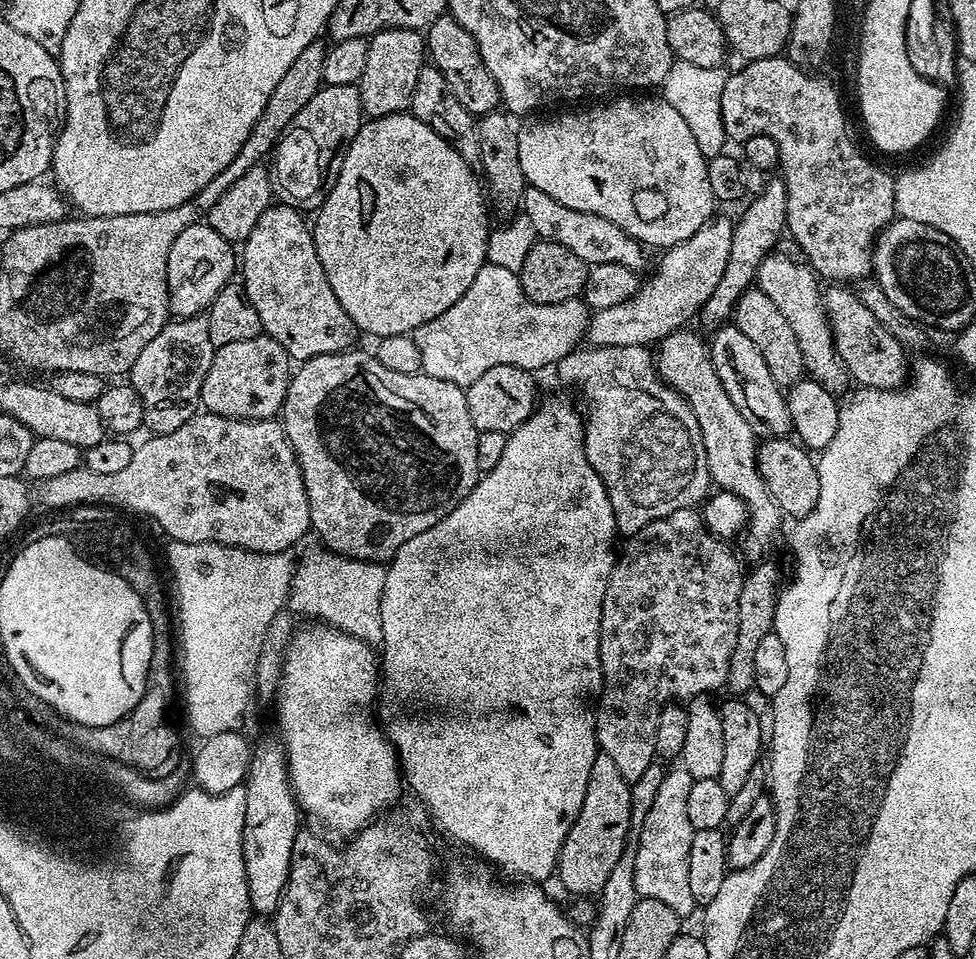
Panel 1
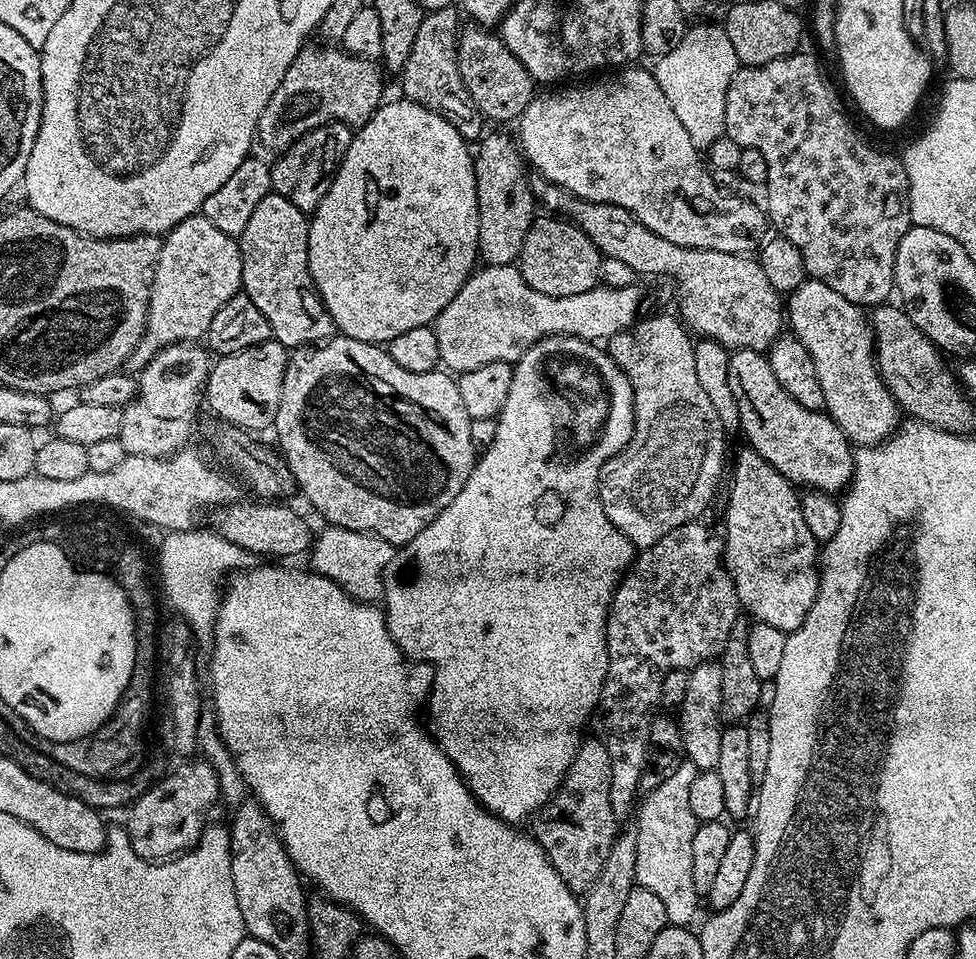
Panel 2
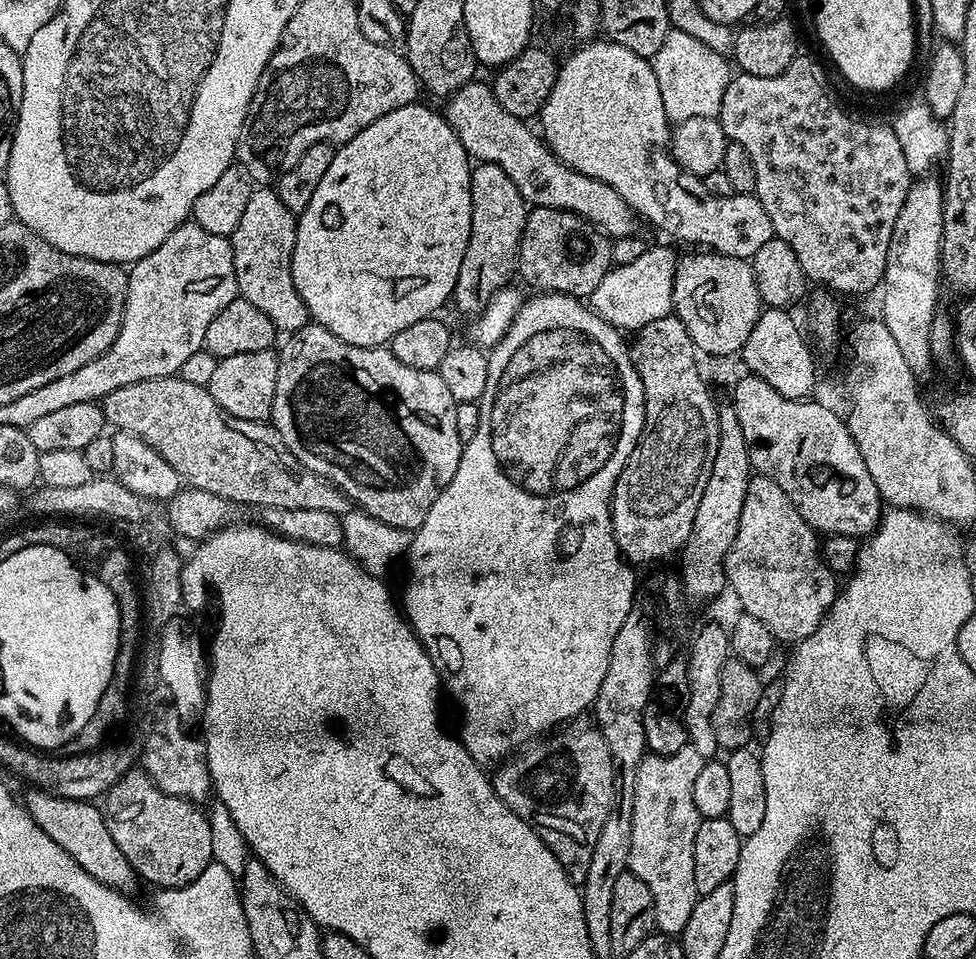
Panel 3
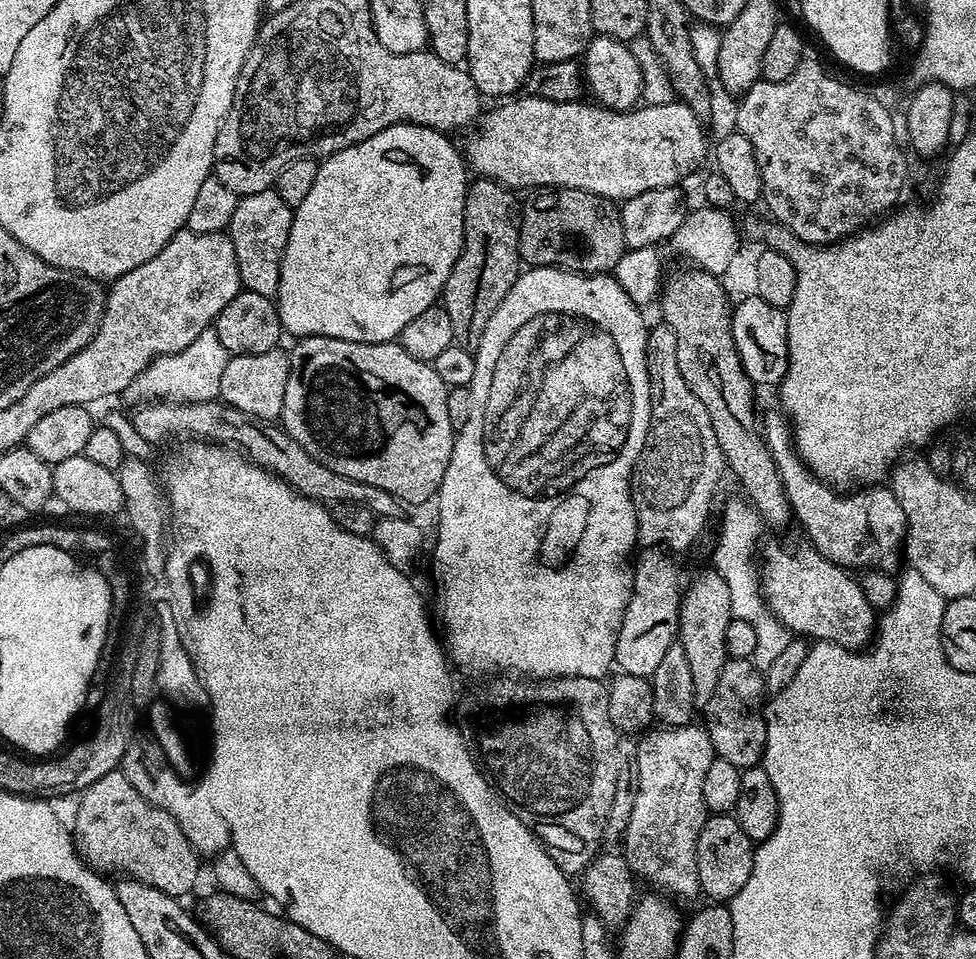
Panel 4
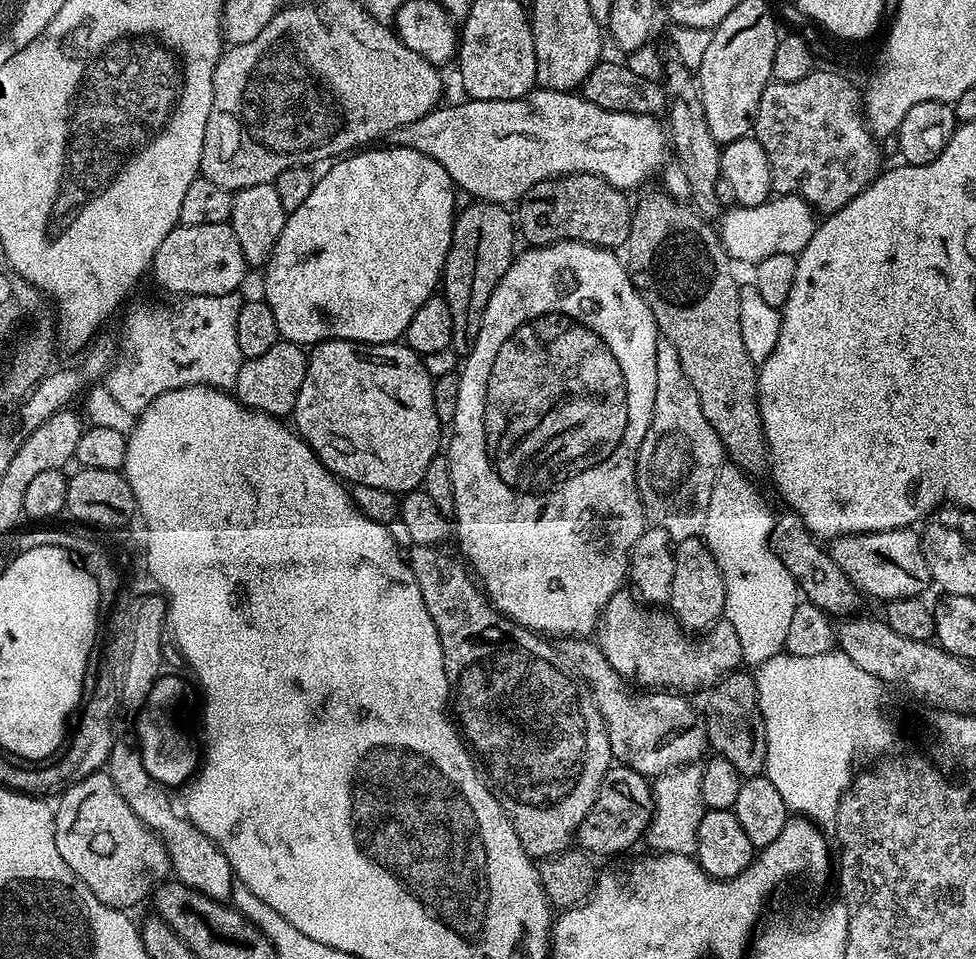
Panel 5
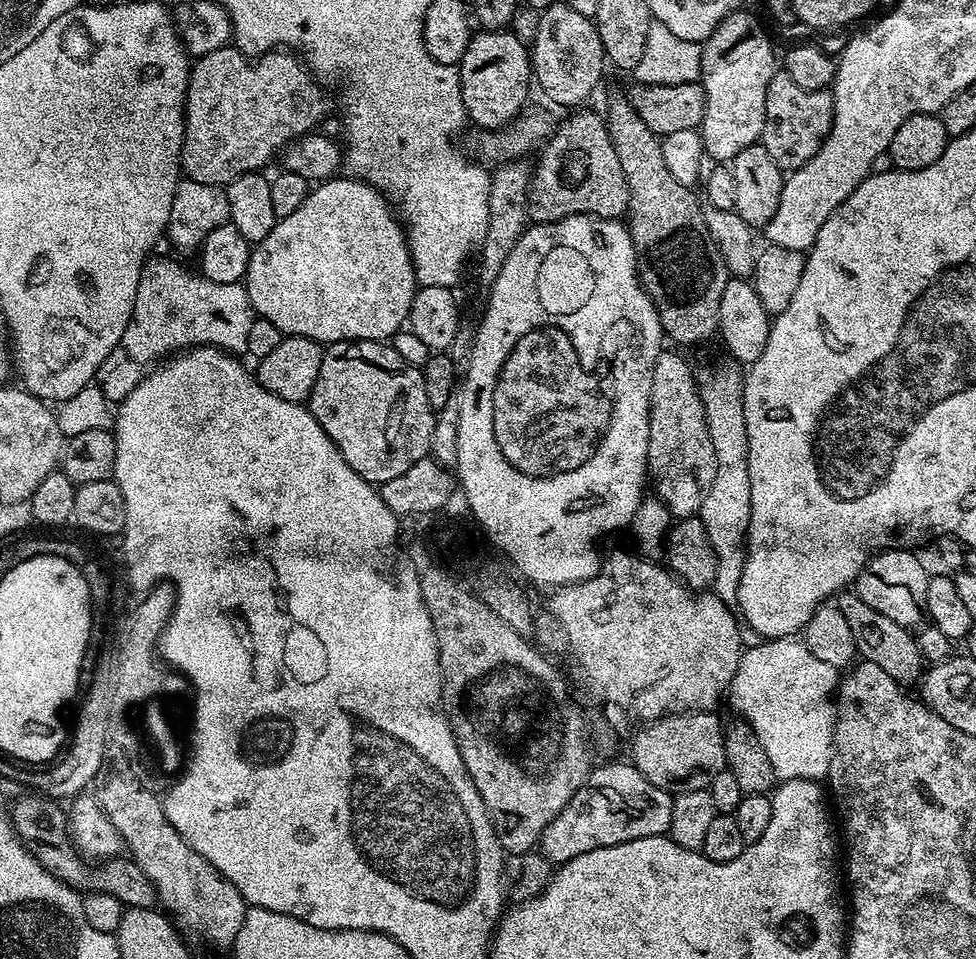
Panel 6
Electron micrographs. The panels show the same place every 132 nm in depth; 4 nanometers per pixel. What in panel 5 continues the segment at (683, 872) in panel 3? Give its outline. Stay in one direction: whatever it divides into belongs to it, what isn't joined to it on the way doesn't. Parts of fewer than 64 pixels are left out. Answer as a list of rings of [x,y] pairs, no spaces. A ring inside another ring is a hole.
[[[687,764],[684,768],[675,768],[665,776],[655,777],[652,784],[652,821],[646,833],[646,844],[653,853],[682,854],[695,857],[698,846],[698,822],[705,814],[702,802],[702,770],[704,764]]]

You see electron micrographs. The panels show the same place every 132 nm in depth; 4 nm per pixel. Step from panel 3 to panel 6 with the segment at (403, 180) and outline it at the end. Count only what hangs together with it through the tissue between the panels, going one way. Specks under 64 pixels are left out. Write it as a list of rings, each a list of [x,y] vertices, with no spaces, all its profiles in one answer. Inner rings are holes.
[[[333,178],[317,183],[309,191],[306,202],[302,202],[302,206],[298,206],[298,210],[294,210],[294,214],[279,217],[274,230],[270,230],[270,234],[266,234],[266,238],[255,241],[248,259],[248,272],[242,283],[249,292],[250,302],[253,303],[256,316],[266,322],[274,322],[274,326],[278,326],[278,330],[284,336],[310,338],[311,340],[320,341],[321,345],[324,346],[336,344],[340,340],[379,340],[388,342],[405,327],[408,311],[418,287],[412,264],[412,255],[408,249],[408,237],[397,213],[383,192],[379,192],[371,184],[364,183],[363,180],[355,178],[340,179]]]

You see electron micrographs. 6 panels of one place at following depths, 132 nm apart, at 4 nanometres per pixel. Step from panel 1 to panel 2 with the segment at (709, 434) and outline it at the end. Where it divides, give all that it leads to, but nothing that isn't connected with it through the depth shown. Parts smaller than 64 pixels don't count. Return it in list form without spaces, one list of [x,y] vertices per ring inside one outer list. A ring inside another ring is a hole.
[[[741,447],[736,456],[736,465],[731,465],[732,485],[728,488],[728,509],[724,512],[724,532],[722,531],[722,555],[724,567],[734,582],[734,590],[740,599],[741,609],[749,612],[753,621],[774,626],[774,630],[790,633],[798,630],[807,618],[810,606],[820,589],[818,567],[818,543],[810,534],[800,509],[801,497],[797,489],[762,454],[752,448]]]

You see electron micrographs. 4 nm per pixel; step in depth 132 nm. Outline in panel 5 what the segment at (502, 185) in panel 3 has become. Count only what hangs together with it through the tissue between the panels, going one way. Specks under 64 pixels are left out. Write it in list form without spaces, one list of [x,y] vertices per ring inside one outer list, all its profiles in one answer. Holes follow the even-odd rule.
[[[485,200],[468,202],[465,208],[463,205],[457,211],[456,221],[452,223],[452,241],[444,263],[442,295],[450,306],[450,318],[454,322],[451,349],[457,357],[466,358],[474,350],[490,294],[494,294],[517,251],[518,224],[513,213],[511,216],[508,211],[503,204],[491,204]]]

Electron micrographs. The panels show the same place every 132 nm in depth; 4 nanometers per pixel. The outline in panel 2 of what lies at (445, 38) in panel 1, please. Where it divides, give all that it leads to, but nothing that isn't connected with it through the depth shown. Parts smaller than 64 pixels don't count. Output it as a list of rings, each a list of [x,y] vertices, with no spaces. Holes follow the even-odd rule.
[[[475,22],[461,27],[458,42],[458,66],[466,88],[474,98],[481,117],[492,120],[515,121],[530,106],[533,96],[537,95],[538,84],[518,62],[518,58],[505,46],[495,31]]]

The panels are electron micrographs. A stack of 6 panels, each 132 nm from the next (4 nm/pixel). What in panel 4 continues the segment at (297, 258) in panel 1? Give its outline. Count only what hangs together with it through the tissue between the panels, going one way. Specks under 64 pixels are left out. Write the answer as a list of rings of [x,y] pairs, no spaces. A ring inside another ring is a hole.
[[[274,190],[237,199],[234,218],[230,218],[226,235],[234,242],[234,258],[238,258],[240,283],[247,291],[275,297],[282,270],[282,254],[290,238],[292,214],[293,209],[288,208]]]

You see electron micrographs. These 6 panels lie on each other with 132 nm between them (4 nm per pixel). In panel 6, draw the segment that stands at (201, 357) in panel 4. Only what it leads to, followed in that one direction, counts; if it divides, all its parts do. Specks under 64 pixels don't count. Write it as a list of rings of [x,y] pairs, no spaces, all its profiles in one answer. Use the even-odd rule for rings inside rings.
[[[155,256],[145,260],[142,273],[139,274],[134,310],[131,311],[125,333],[96,371],[95,385],[112,404],[124,400],[146,374],[145,370],[167,357],[169,353],[174,354],[191,347],[217,347],[230,354],[242,356],[248,350],[247,337],[257,316],[243,283],[213,282],[199,274],[188,274],[182,265],[166,256]]]

